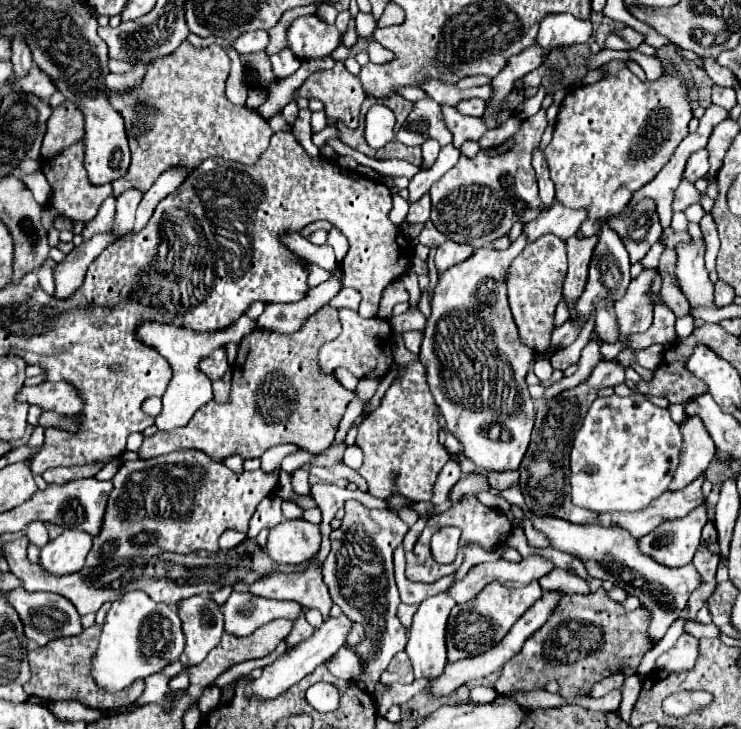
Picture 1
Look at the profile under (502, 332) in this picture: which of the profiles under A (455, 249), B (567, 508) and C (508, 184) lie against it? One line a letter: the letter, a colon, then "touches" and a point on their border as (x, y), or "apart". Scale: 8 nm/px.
A: touches (457, 263)
B: touches (530, 436)
C: touches (483, 246)

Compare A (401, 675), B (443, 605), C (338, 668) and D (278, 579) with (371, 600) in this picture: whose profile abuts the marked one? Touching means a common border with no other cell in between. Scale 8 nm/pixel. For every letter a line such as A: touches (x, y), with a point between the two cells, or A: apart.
A: touches (389, 663)
B: touches (406, 640)
C: touches (355, 653)
D: touches (326, 585)

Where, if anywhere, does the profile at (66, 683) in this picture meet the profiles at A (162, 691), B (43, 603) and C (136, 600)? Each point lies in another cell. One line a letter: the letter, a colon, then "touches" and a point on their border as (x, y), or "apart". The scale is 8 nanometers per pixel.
A: touches (142, 692)
B: touches (59, 637)
C: touches (92, 676)

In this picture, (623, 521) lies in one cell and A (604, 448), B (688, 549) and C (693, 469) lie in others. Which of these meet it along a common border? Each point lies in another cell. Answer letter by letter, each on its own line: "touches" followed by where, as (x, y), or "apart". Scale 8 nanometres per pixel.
A: touches (637, 509)
B: touches (672, 519)
C: touches (685, 485)

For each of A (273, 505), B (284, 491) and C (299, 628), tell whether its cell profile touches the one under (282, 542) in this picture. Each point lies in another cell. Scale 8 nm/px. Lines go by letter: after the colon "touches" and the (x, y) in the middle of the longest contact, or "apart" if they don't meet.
A: touches (278, 524)
B: apart
C: apart

